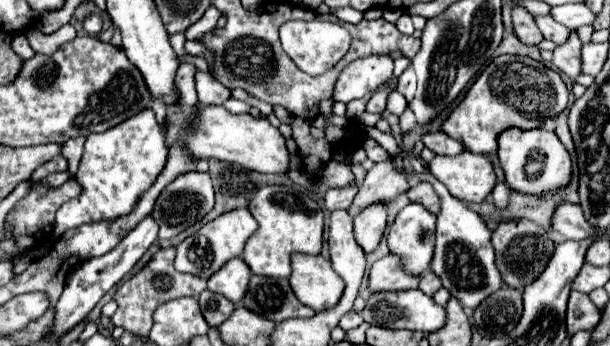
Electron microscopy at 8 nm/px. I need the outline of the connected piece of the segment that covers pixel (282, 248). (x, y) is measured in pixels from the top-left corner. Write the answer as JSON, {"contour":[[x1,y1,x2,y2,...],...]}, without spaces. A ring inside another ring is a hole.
{"contour":[[265,186,249,204,249,212,259,222,259,230,245,244,243,260,253,274,289,278,291,254,319,254,323,248,323,210,313,194,301,186]]}

